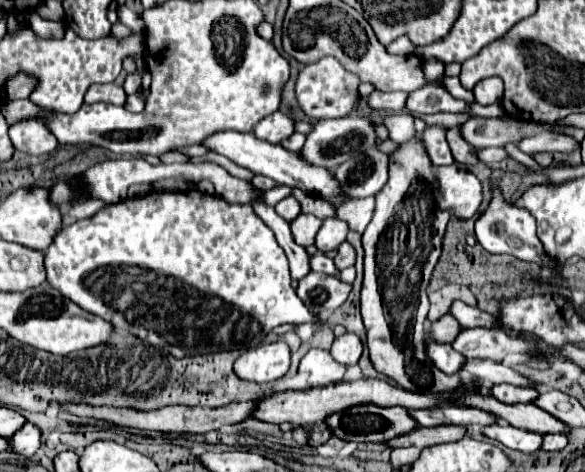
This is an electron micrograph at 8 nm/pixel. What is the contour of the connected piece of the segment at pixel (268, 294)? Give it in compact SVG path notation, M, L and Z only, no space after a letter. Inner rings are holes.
M186 190L186 192L148 192L144 196L126 198L124 202L110 204L106 210L100 210L94 214L94 218L80 220L64 230L58 232L54 242L48 246L44 254L44 268L46 268L46 280L50 286L62 292L62 296L70 298L82 310L88 310L90 314L96 314L100 318L106 318L114 324L114 328L126 328L138 338L150 342L152 346L160 346L166 352L170 352L174 358L194 356L194 354L210 354L210 352L224 352L224 350L250 350L262 344L264 336L272 332L272 328L280 324L320 324L322 318L314 312L310 312L302 300L296 296L296 290L290 286L290 270L288 270L288 258L280 244L274 238L274 232L254 214L252 206L246 204L228 204L220 196L202 194L200 190Z

